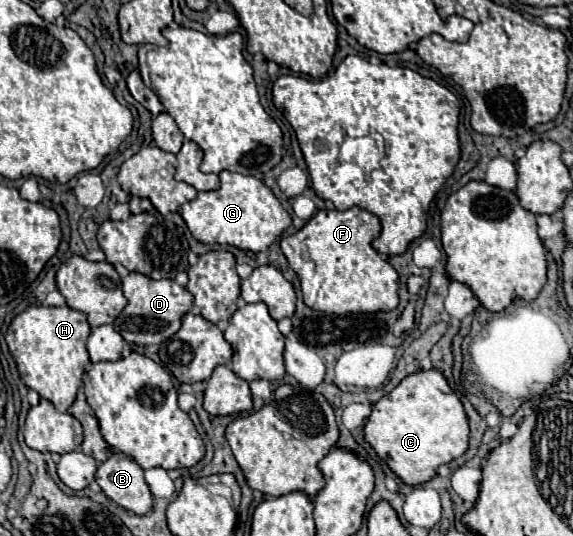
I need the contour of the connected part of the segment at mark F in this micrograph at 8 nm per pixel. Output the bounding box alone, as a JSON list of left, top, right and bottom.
[281,206,399,314]

